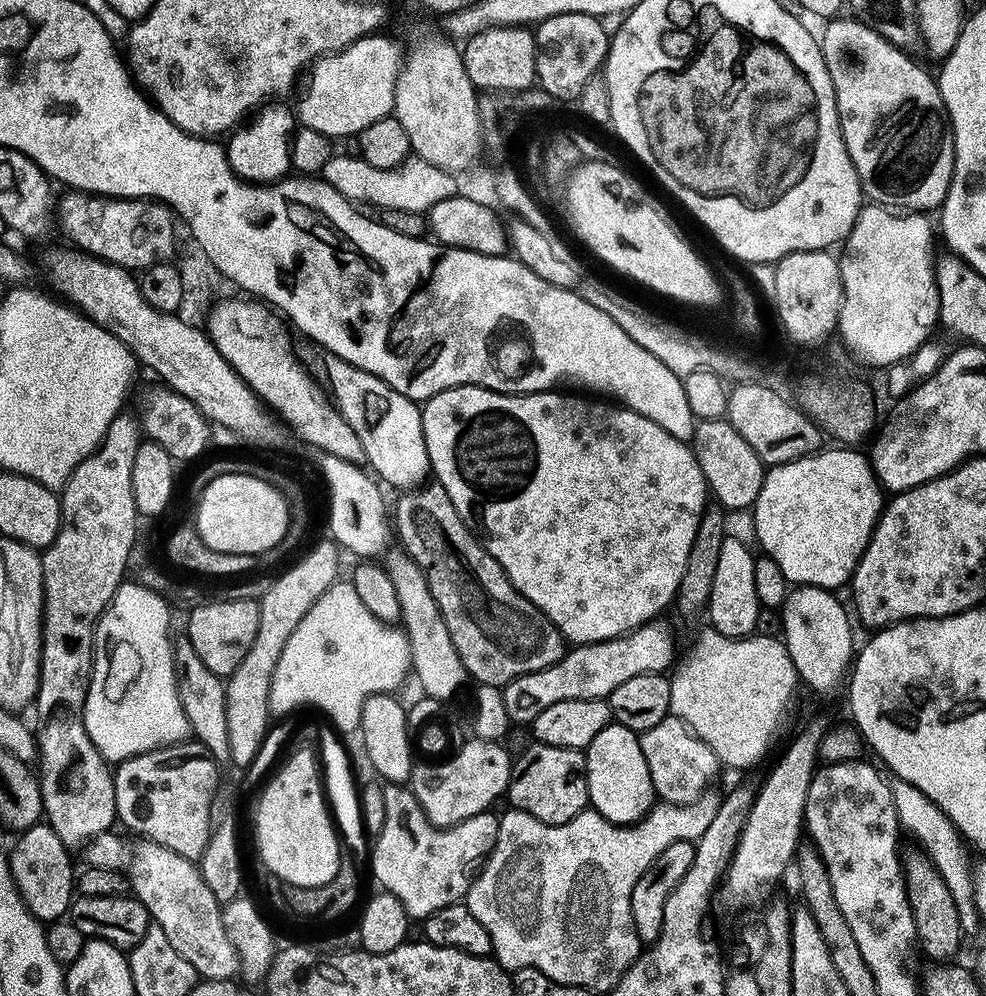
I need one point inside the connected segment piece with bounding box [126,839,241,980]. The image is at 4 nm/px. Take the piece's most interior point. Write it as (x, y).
(176, 897)

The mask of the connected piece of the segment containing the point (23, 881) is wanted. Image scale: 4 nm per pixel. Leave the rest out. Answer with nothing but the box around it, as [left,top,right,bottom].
[8,822,74,922]

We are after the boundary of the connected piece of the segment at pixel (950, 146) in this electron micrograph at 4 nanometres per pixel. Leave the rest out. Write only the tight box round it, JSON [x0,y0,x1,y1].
[818,18,956,214]

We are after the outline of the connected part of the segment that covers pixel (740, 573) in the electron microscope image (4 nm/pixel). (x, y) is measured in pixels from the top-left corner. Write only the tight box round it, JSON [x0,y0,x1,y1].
[706,534,762,636]

